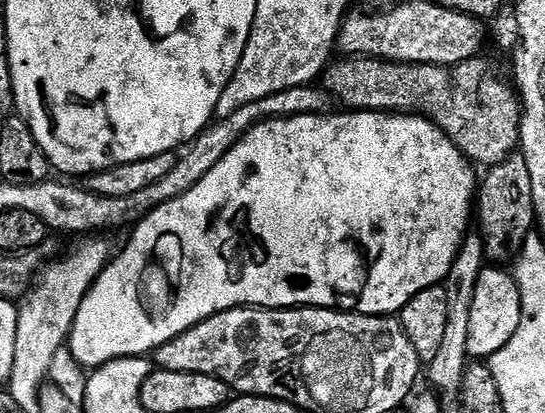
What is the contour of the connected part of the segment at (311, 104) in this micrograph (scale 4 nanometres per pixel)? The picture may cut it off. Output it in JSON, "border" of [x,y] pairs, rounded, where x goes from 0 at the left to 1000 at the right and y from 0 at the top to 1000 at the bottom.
{"border":[[[574,203],[565,206],[545,206],[543,211],[536,211],[534,215],[523,215],[521,220],[514,220],[512,225],[501,225],[499,230],[492,230],[484,240],[477,240],[475,245],[464,245],[462,249],[455,249],[453,254],[439,254],[433,262],[428,262],[420,274],[424,274],[418,283],[407,283],[394,291],[391,298],[378,305],[376,312],[371,315],[369,322],[363,324],[361,332],[356,334],[354,341],[347,344],[345,358],[328,378],[327,392],[323,395],[323,404],[316,404],[316,414],[308,414],[308,424],[301,424],[301,433],[294,433],[294,443],[279,443],[279,453],[264,453],[264,462],[250,462],[250,472],[228,472],[226,477],[193,477],[191,472],[176,472],[174,467],[165,465],[163,458],[156,453],[145,453],[141,458],[136,448],[119,448],[114,438],[99,438],[101,433],[86,433],[83,438],[75,438],[73,443],[66,443],[64,448],[48,448],[48,511],[51,511],[51,521],[66,521],[66,530],[73,530],[84,545],[86,557],[97,559],[99,554],[106,564],[158,564],[150,569],[161,569],[178,559],[187,559],[180,554],[224,554],[233,545],[233,550],[244,550],[253,542],[253,538],[264,533],[268,528],[270,516],[277,516],[279,508],[294,504],[301,492],[308,492],[316,482],[323,482],[330,472],[338,472],[343,467],[352,453],[360,448],[360,443],[367,443],[367,433],[374,433],[374,424],[382,424],[382,414],[389,414],[389,404],[396,404],[396,395],[404,395],[404,385],[411,385],[411,375],[418,375],[418,366],[426,366],[426,356],[429,354],[439,337],[453,322],[464,303],[479,303],[483,293],[499,293],[505,283],[541,283],[543,278],[572,278],[574,274],[589,274],[596,276],[600,271],[598,264],[604,254],[609,254],[609,235],[604,223],[596,213],[591,215],[576,215],[578,208]]]}

